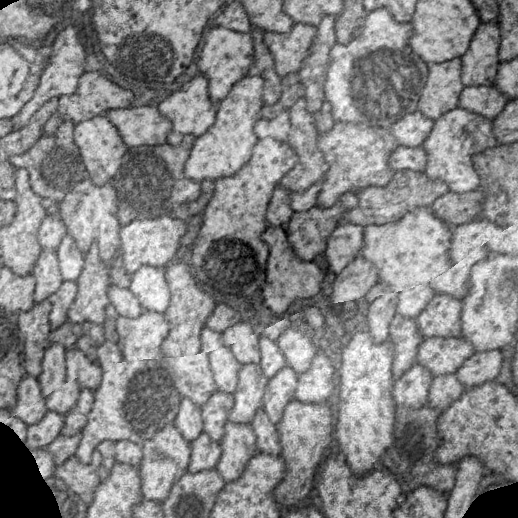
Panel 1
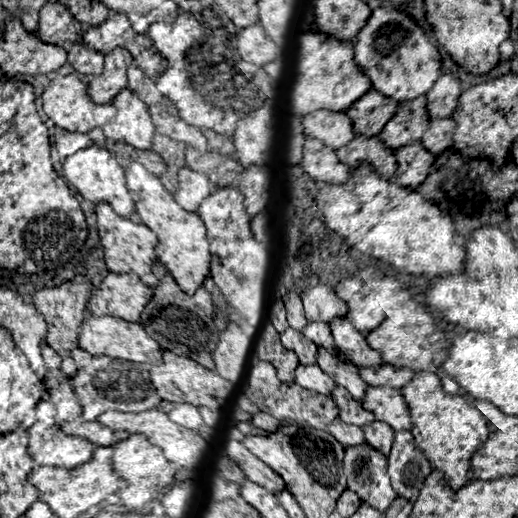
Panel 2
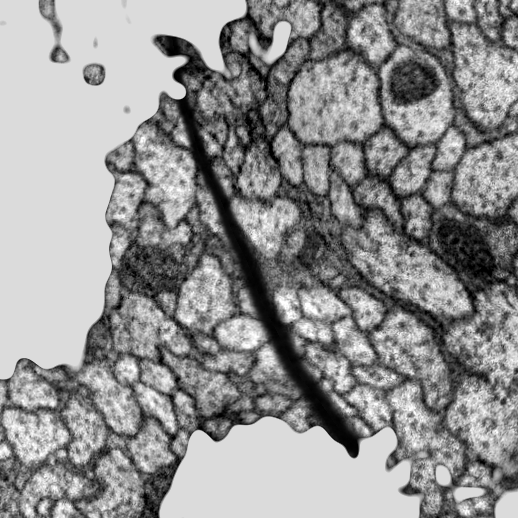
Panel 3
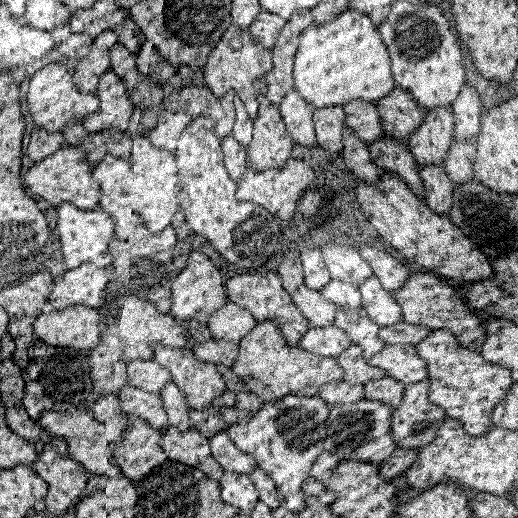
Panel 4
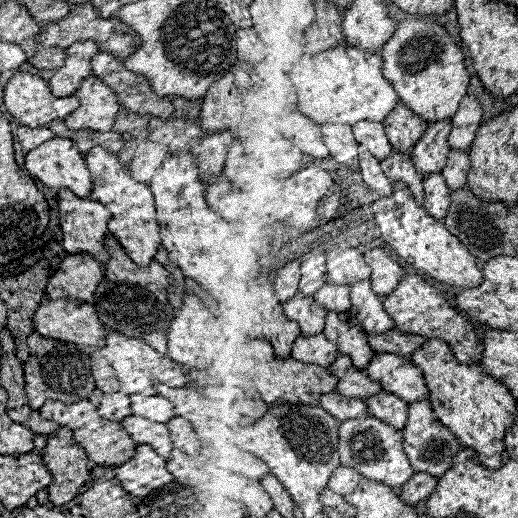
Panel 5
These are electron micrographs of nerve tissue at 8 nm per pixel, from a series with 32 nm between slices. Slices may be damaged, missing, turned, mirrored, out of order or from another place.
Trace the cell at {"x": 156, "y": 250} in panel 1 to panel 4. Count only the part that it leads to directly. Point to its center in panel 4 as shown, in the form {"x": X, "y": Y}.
{"x": 199, "y": 292}

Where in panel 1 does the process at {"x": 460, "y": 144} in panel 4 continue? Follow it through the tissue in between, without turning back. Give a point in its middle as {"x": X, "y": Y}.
{"x": 446, "y": 390}

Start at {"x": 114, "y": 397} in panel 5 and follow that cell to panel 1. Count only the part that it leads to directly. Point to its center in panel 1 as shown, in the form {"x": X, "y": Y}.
{"x": 51, "y": 231}

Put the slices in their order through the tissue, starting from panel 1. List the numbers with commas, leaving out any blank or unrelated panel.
1, 2, 5, 3, 4

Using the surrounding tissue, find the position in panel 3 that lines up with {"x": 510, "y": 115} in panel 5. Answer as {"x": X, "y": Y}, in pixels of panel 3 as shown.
{"x": 495, "y": 147}

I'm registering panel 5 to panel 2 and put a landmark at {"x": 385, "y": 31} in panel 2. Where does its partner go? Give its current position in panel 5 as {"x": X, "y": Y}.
{"x": 412, "y": 48}

